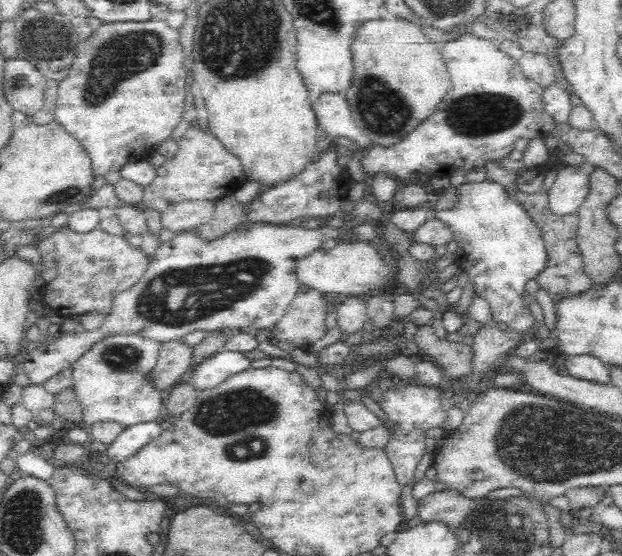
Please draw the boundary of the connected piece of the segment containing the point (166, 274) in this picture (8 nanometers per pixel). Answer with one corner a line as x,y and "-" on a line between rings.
252,222
240,225
230,228
221,236
216,236
211,240
202,238
198,231
192,228
175,232
172,239
162,242
156,251
149,255
149,264
138,282
112,299
112,307
108,315
104,315
98,327
77,334
62,334
40,345
26,355
25,362
20,365
19,371
24,371
31,383
44,383
62,368
72,366
96,343
108,337
116,337
116,335
137,335
154,342
164,343
182,339
196,329
202,329
207,333
221,332
228,328
246,331
248,327
255,330
272,330
280,319
284,318
288,306
302,285
296,272
300,259
312,255
312,252
320,249
323,241
338,237
338,233
340,229
328,228
325,225
317,229
306,229
278,222

